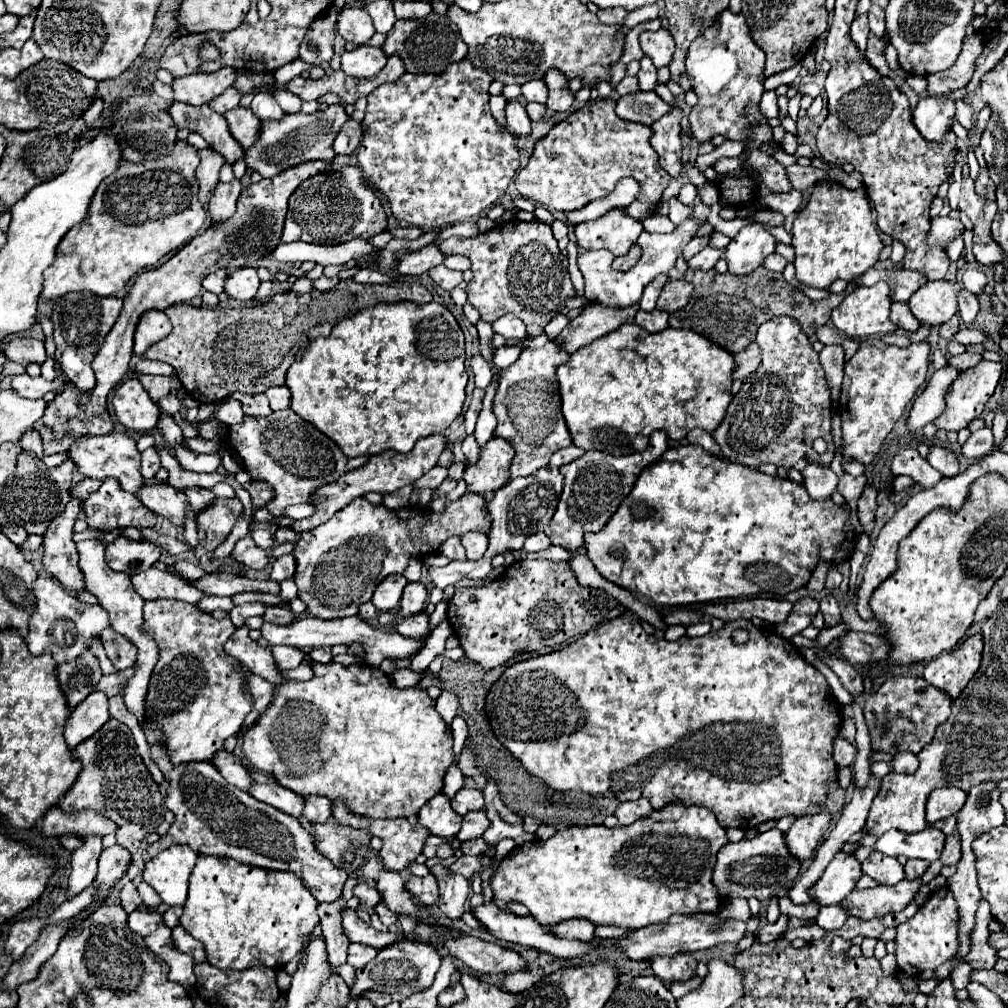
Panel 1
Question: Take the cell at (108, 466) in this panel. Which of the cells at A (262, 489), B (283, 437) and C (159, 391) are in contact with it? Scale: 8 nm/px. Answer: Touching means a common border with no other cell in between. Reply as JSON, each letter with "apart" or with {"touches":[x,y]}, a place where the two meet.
{"A":"apart","B":"apart","C":"apart"}

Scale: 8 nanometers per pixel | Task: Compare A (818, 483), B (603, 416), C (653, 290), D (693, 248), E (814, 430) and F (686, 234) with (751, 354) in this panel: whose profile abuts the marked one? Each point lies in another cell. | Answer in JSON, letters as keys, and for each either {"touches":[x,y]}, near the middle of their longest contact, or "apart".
{"A":"apart","B":{"touches":[733,368]},"C":"apart","D":"apart","E":{"touches":[760,359]},"F":"apart"}

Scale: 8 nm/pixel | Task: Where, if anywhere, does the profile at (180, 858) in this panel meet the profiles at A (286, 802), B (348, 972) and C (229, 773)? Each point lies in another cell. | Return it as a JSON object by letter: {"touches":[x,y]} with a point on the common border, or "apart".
{"A":"apart","B":"apart","C":"apart"}

